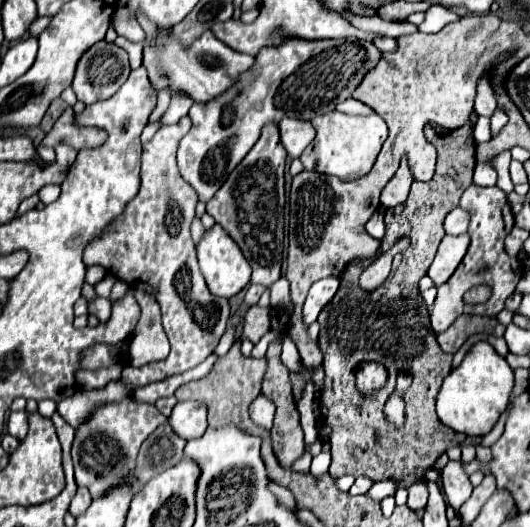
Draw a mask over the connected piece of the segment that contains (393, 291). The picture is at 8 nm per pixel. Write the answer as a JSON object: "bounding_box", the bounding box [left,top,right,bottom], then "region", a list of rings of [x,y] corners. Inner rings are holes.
{"bounding_box":[319,125,475,487],"region":[[[463,125],[455,131],[449,131],[447,135],[437,135],[431,127],[427,127],[425,137],[429,143],[435,145],[437,149],[437,171],[435,177],[431,181],[415,181],[409,192],[409,199],[401,205],[393,209],[393,217],[385,217],[385,237],[381,239],[381,253],[389,251],[393,247],[393,243],[403,237],[409,235],[411,237],[411,245],[409,251],[403,255],[397,255],[393,261],[393,271],[387,277],[387,281],[371,291],[365,293],[359,289],[357,281],[359,281],[359,273],[363,273],[363,269],[369,265],[369,261],[353,261],[351,265],[347,265],[347,269],[341,275],[341,287],[335,293],[335,297],[323,307],[323,311],[319,313],[319,325],[321,325],[321,333],[319,333],[319,347],[323,351],[323,369],[325,369],[325,383],[323,383],[323,393],[321,393],[321,415],[319,421],[321,425],[331,427],[331,435],[329,435],[329,443],[331,443],[331,467],[329,473],[331,477],[343,477],[343,475],[353,475],[353,477],[369,477],[373,481],[389,481],[395,479],[399,481],[399,487],[411,487],[415,481],[423,481],[425,473],[435,465],[437,457],[441,457],[449,447],[461,445],[465,441],[465,433],[455,433],[453,429],[447,429],[447,425],[443,425],[435,413],[435,397],[439,393],[439,387],[443,383],[443,379],[449,375],[451,371],[451,359],[453,355],[447,355],[439,349],[439,343],[435,339],[435,333],[431,329],[429,323],[429,313],[427,313],[427,305],[423,303],[423,297],[419,297],[419,279],[427,273],[437,247],[441,243],[441,239],[445,237],[443,231],[443,219],[445,215],[457,207],[461,193],[473,183],[473,167],[475,167],[475,145],[471,141],[471,125]],[[363,359],[377,359],[379,363],[387,365],[389,369],[389,381],[387,385],[375,395],[375,397],[365,397],[357,391],[355,387],[355,367],[363,361]],[[399,371],[411,371],[413,375],[413,383],[405,393],[405,403],[407,403],[407,421],[405,427],[393,429],[383,415],[383,405],[387,401],[387,397],[391,395],[393,387],[395,387],[395,379],[399,375]]]}

